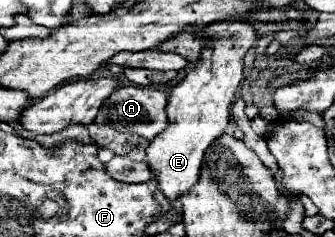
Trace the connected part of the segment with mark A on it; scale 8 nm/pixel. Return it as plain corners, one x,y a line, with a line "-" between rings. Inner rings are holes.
121,86
103,102
95,122
113,126
115,130
129,130
131,134
137,134
137,136
151,140
169,126
169,118
167,118
167,112
165,112
167,98
169,96
163,90
157,90
157,88

